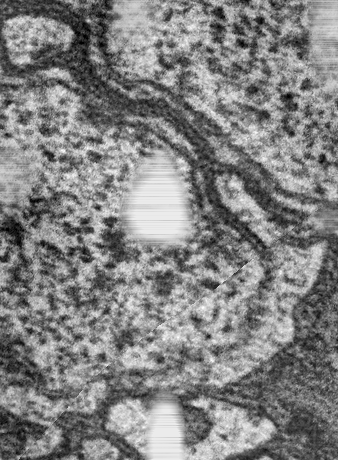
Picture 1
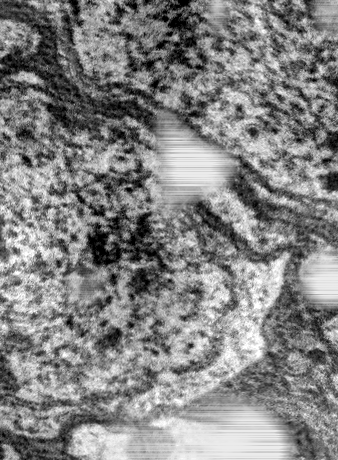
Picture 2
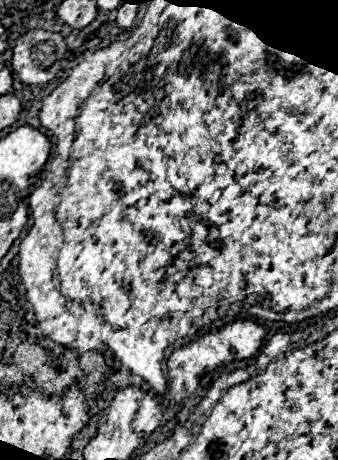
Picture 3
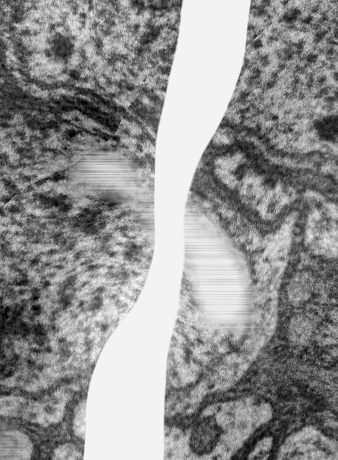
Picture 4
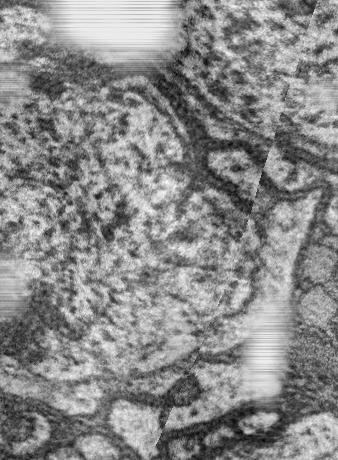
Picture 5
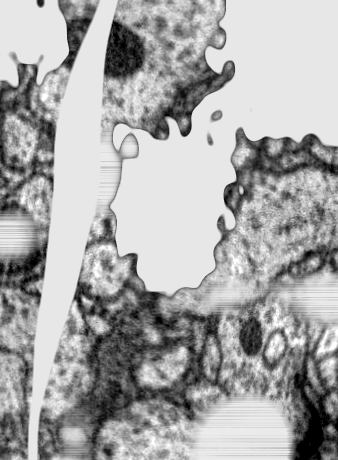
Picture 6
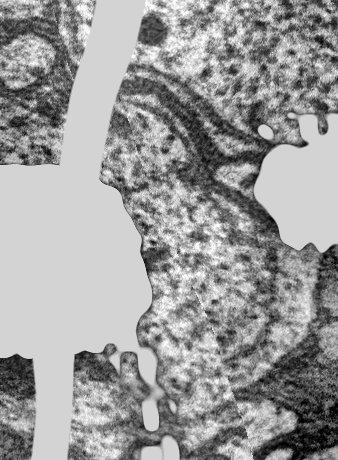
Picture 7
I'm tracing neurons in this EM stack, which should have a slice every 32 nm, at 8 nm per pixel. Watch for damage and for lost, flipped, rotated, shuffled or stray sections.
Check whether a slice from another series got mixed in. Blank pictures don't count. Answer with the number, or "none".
6

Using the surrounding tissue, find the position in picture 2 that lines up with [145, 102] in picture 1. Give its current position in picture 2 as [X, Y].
[116, 106]

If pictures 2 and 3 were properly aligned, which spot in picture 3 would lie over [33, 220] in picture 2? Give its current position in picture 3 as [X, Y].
[256, 166]

